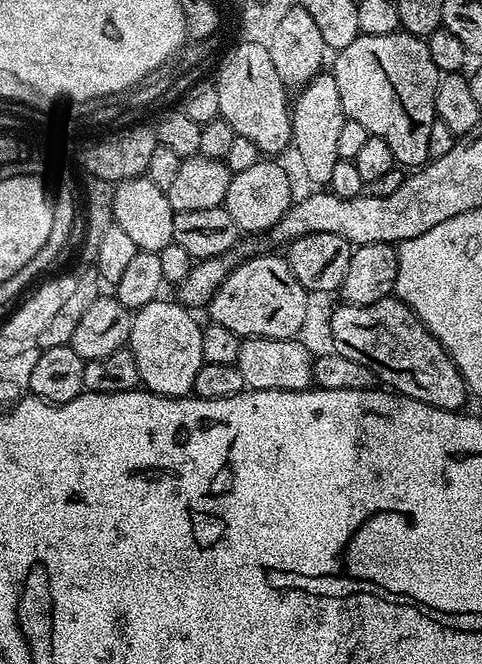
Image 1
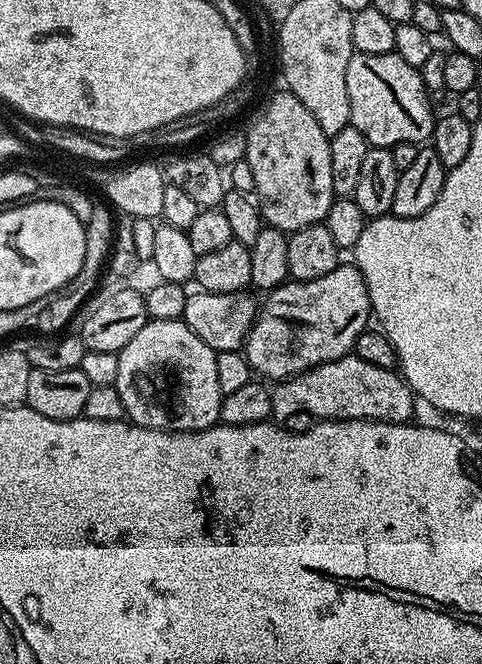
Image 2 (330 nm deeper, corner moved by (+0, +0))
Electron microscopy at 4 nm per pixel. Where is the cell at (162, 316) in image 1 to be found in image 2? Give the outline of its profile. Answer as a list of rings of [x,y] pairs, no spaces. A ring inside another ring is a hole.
[[[149,319],[148,323],[142,326],[142,330],[138,330],[138,334],[134,334],[134,338],[130,338],[130,342],[126,342],[124,349],[118,354],[118,378],[114,386],[118,390],[118,395],[122,398],[125,417],[127,417],[131,423],[142,426],[143,428],[167,428],[169,432],[200,432],[203,428],[213,427],[213,425],[220,420],[222,393],[218,386],[216,353],[212,351],[210,346],[206,346],[206,342],[202,342],[202,338],[198,338],[198,334],[194,334],[194,330],[188,328],[188,325],[184,323],[183,319]]]

